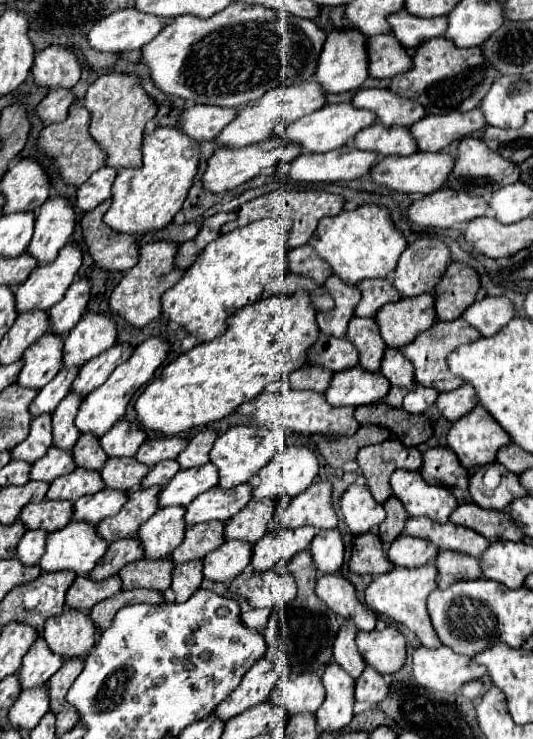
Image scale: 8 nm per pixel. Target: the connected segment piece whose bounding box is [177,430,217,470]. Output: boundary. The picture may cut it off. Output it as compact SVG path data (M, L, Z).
M199 432L189 444L187 448L177 456L177 462L181 466L181 470L187 470L187 468L195 468L195 466L203 466L205 462L209 462L209 450L215 442L217 434L215 432Z

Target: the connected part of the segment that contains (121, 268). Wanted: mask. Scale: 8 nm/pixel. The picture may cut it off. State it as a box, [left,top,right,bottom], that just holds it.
[81,200,137,272]

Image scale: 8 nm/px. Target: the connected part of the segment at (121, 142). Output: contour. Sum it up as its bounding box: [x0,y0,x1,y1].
[83,74,157,170]

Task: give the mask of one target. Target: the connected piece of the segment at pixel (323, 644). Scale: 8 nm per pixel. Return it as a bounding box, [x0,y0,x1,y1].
[279,550,339,674]

